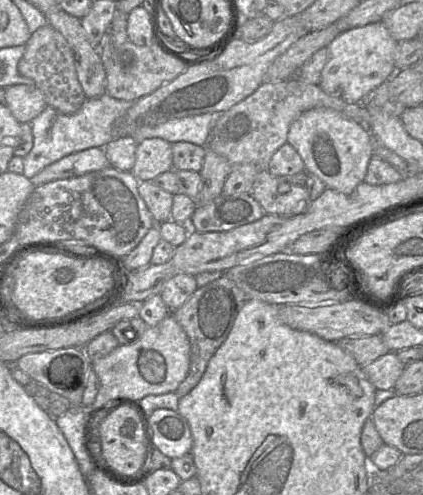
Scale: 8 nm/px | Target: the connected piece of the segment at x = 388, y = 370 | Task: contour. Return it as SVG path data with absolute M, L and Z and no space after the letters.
M388 352L362 369L376 389L390 390L394 389L405 367L398 359L396 352Z

